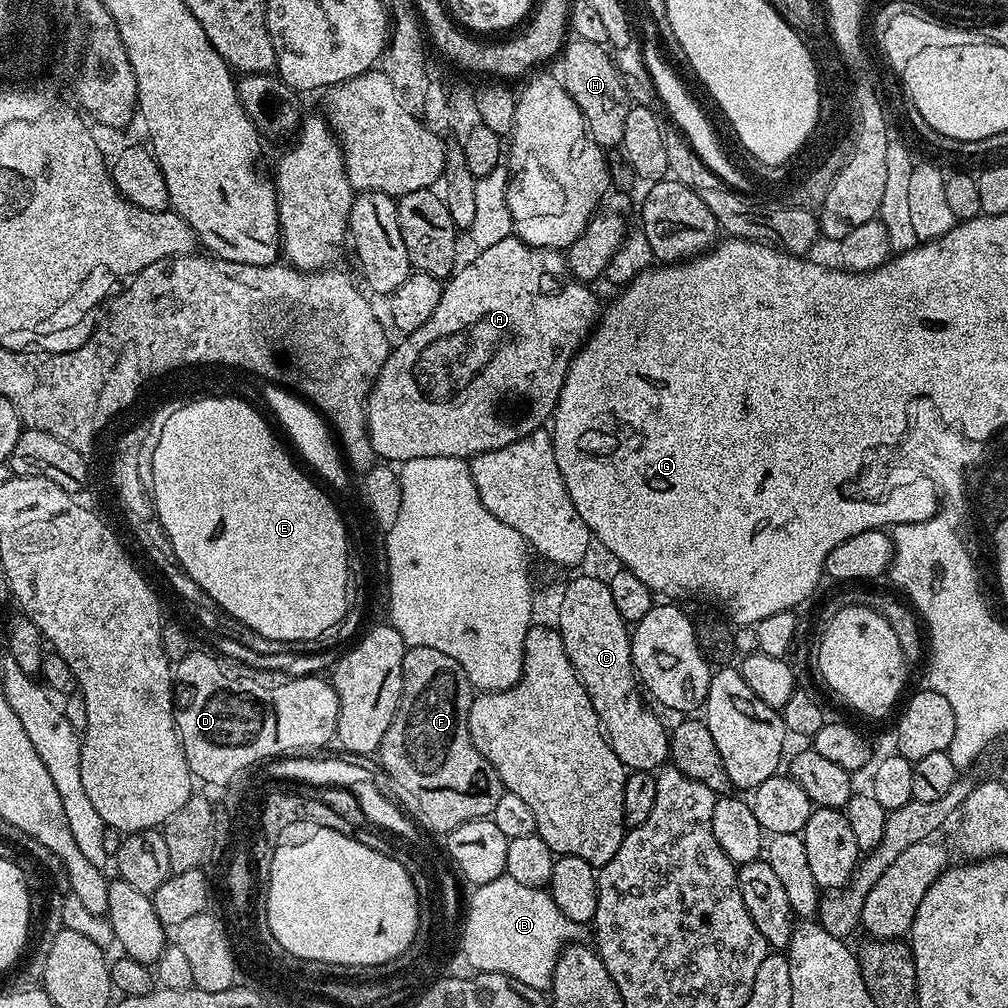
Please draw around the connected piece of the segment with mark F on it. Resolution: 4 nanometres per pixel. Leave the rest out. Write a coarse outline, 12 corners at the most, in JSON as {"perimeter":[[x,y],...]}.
{"perimeter":[[405,651],[378,763],[425,833],[491,817],[506,790],[470,738],[472,684]]}

